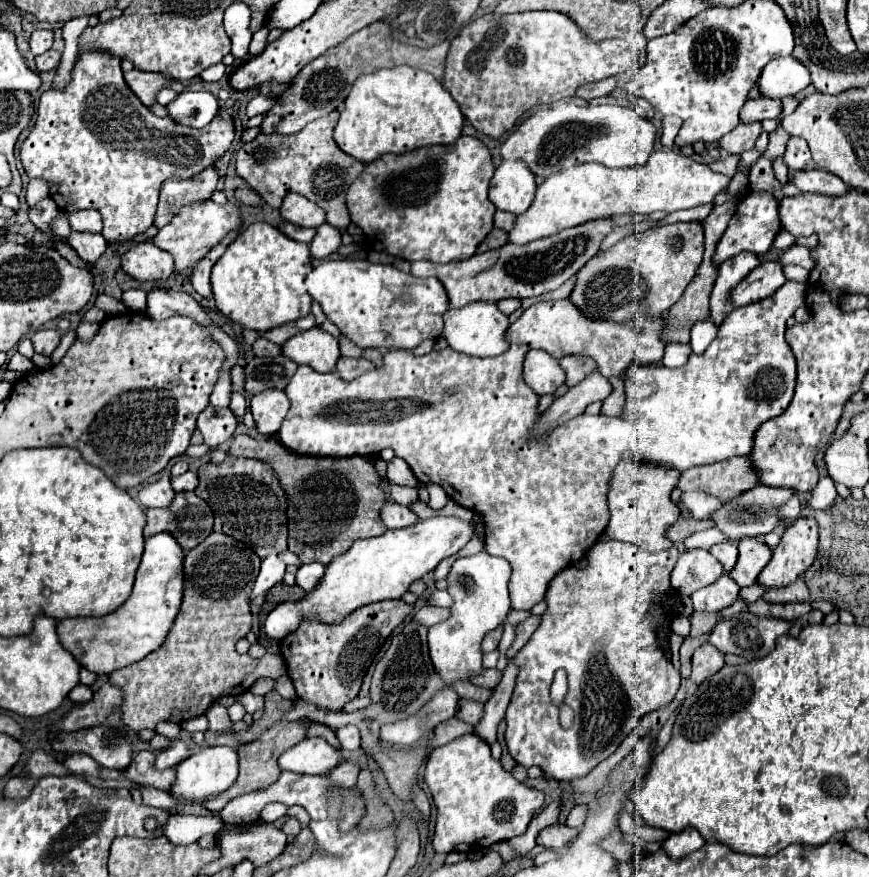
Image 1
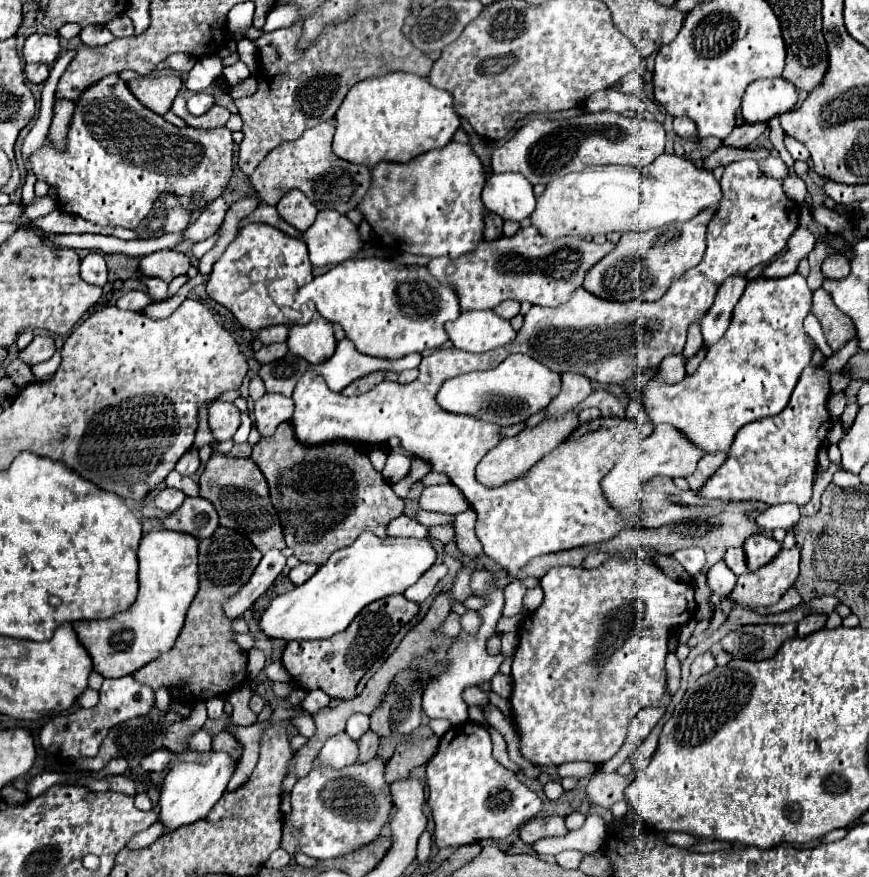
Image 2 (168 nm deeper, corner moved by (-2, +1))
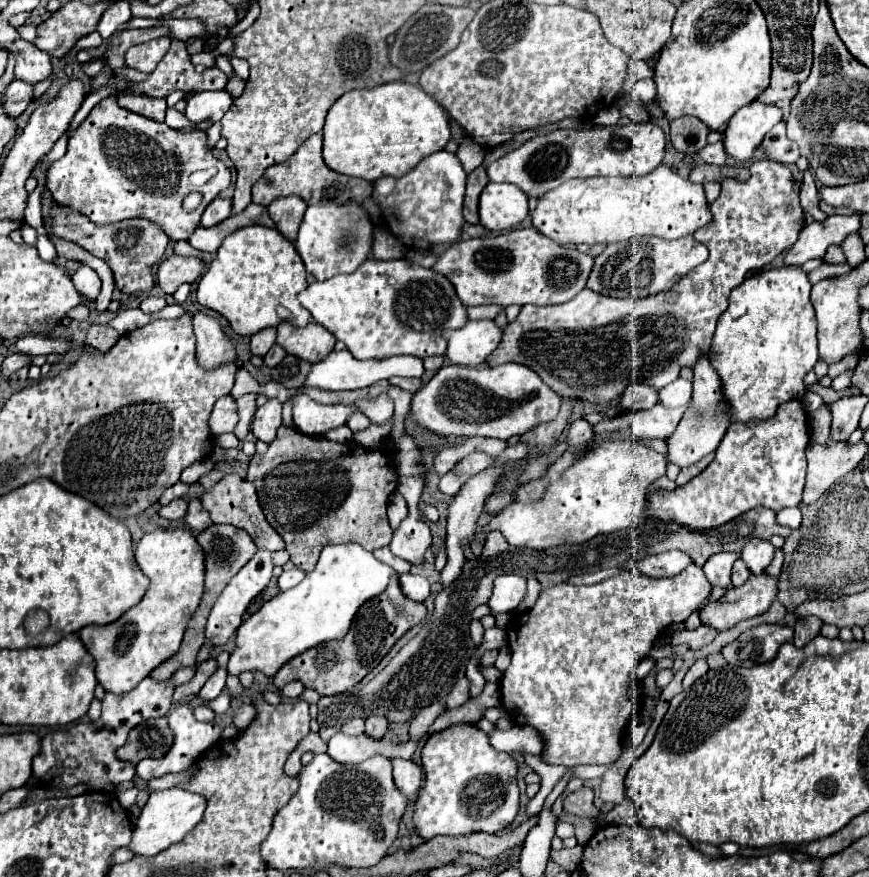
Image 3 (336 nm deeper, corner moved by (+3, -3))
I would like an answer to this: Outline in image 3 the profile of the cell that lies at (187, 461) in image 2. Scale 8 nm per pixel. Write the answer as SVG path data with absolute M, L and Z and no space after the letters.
M202 459L202 461L192 463L188 469L184 469L180 479L182 479L184 483L196 483L204 473L208 473L208 471L212 471L212 469L214 469L214 463L212 463L210 459Z

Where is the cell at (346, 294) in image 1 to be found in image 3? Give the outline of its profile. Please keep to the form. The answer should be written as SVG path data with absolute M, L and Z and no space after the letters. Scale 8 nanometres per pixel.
M368 259L354 273L338 273L326 281L314 281L300 293L300 303L312 313L314 321L326 327L336 339L344 341L348 351L356 359L386 359L394 355L444 355L446 339L442 339L444 329L458 329L466 323L466 307L460 305L454 287L446 277L424 269L420 265L412 265L406 259Z

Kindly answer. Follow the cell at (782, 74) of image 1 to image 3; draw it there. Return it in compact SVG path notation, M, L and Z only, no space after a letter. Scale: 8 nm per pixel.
M752 101L738 109L728 121L724 133L726 153L738 161L746 161L752 157L754 149L762 143L764 135L782 121L784 111L772 103Z

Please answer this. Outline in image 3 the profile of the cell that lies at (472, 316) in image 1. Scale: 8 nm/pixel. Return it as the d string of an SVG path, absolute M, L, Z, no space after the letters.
M466 321L460 329L446 329L442 333L448 341L446 355L456 365L470 365L476 367L486 361L486 357L498 347L502 341L502 331L496 327L494 321Z

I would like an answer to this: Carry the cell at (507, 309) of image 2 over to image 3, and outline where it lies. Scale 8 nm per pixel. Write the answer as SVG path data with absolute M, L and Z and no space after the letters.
M484 305L484 307L474 307L474 309L468 309L468 317L470 319L496 319L498 313L502 313L504 307L498 307L498 305Z

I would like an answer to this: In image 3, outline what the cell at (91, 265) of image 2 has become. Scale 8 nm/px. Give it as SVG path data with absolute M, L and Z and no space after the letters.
M80 265L80 269L72 275L72 283L88 301L94 301L100 293L100 277L88 265Z

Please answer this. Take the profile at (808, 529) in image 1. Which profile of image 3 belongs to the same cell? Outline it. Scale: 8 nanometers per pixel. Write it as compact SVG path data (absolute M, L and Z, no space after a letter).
M768 573L752 575L744 585L730 587L722 599L706 603L700 609L700 619L704 625L726 631L744 619L766 613L776 595L778 577L772 577Z

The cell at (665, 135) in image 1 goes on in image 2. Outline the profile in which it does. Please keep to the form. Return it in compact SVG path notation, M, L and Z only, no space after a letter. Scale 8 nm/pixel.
M687 117L675 119L673 129L681 139L687 139L687 141L693 141L693 143L699 141L699 137L695 137L695 123L691 119L687 119Z

